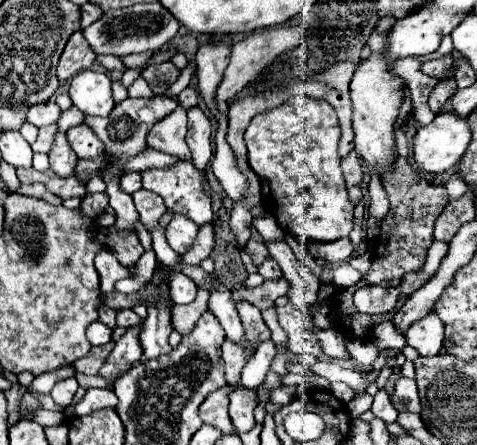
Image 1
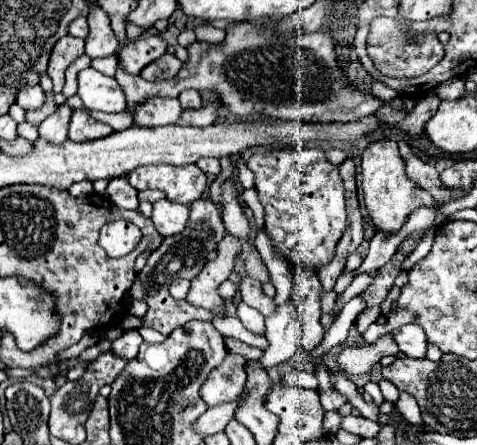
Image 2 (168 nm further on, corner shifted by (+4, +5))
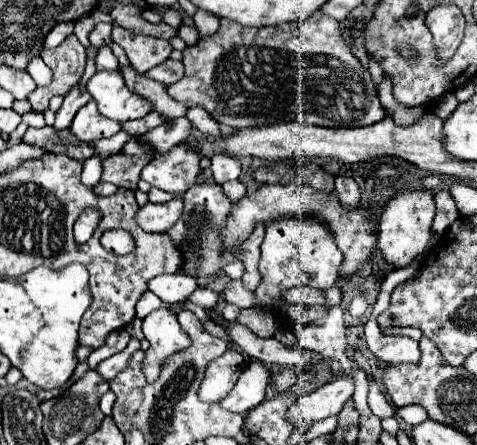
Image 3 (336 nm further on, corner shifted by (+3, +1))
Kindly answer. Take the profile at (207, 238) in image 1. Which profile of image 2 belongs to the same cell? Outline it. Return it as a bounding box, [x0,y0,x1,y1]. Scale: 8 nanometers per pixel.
[129,197,227,335]

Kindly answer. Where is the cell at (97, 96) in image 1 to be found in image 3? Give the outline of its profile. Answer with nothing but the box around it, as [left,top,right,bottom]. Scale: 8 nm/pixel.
[86,71,152,121]

